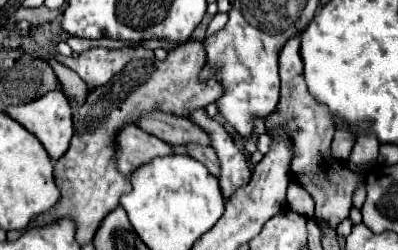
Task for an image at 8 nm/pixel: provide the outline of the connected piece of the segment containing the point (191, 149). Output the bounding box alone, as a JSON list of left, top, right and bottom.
[188,145,220,177]

